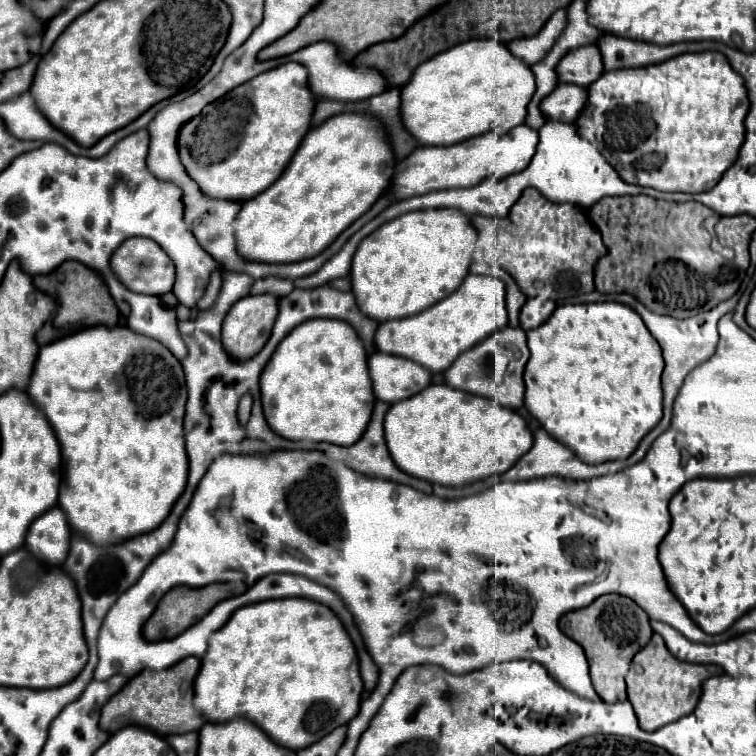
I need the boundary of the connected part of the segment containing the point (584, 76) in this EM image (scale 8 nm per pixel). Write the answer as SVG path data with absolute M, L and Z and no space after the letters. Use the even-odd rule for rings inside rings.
M595 44L571 50L557 66L559 82L589 86L603 74L603 56Z

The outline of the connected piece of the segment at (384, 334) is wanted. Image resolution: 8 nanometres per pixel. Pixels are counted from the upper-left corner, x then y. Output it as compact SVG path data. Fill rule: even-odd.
M469 274L451 296L429 306L427 310L415 316L379 324L375 332L375 344L381 352L419 362L431 372L443 372L461 352L489 338L489 334L493 334L495 330L505 328L507 322L509 318L505 308L505 282L493 276Z

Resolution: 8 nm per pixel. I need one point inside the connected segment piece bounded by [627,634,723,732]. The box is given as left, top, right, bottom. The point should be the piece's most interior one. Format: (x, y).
(661, 688)

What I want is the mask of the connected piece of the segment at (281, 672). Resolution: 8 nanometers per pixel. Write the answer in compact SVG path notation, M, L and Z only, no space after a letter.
M307 598L263 600L239 608L229 622L211 636L209 650L201 660L195 682L197 710L205 714L207 722L247 718L261 726L271 740L291 750L311 746L355 718L361 692L363 680L359 674L359 658L343 622L325 604Z

